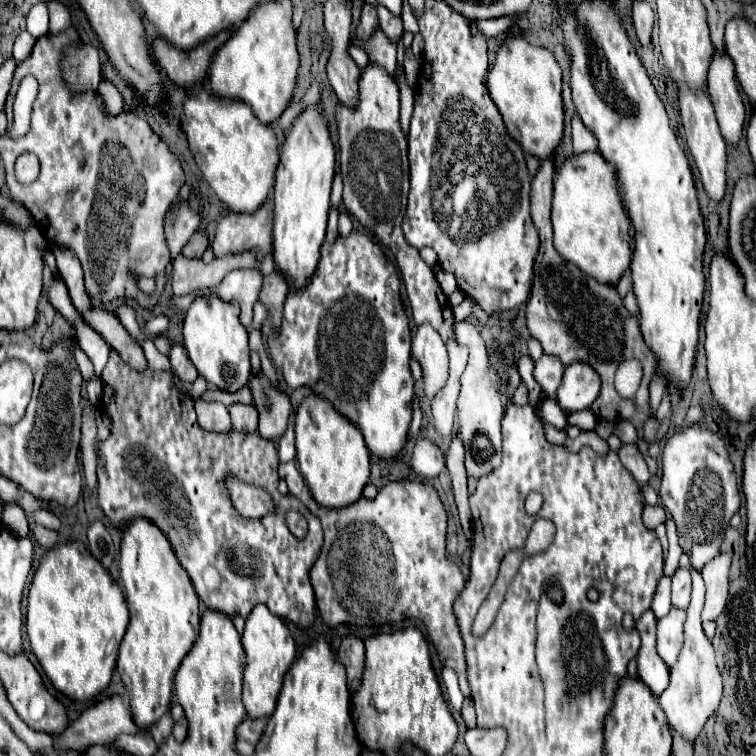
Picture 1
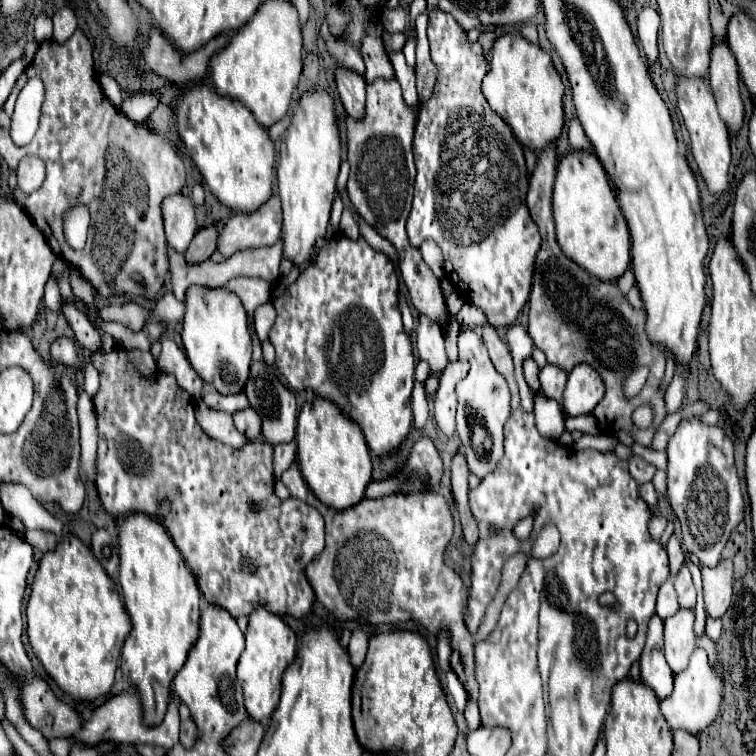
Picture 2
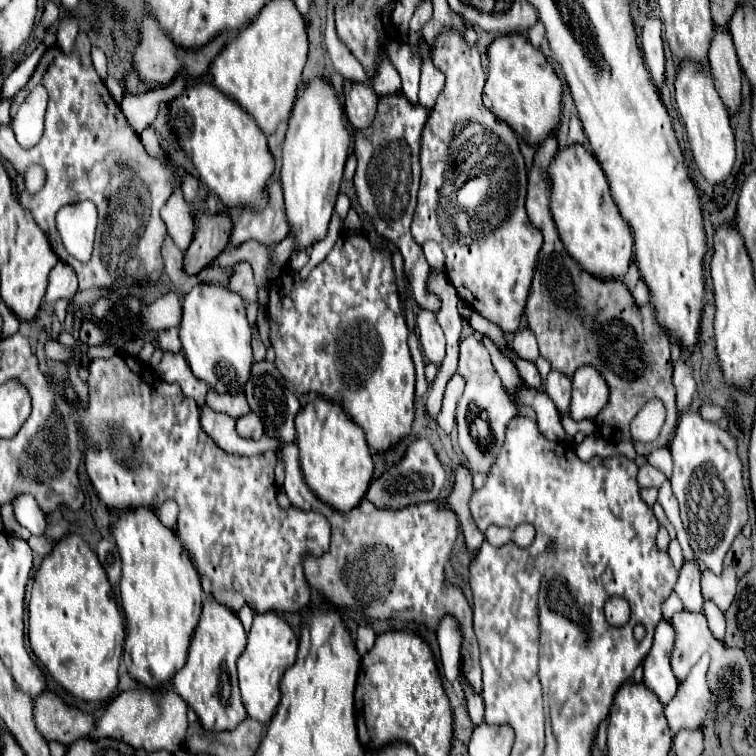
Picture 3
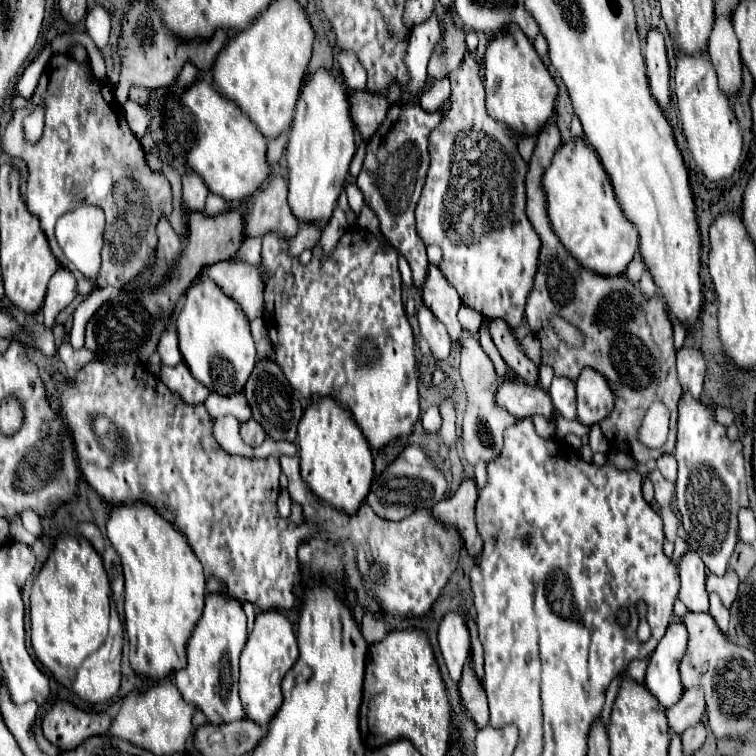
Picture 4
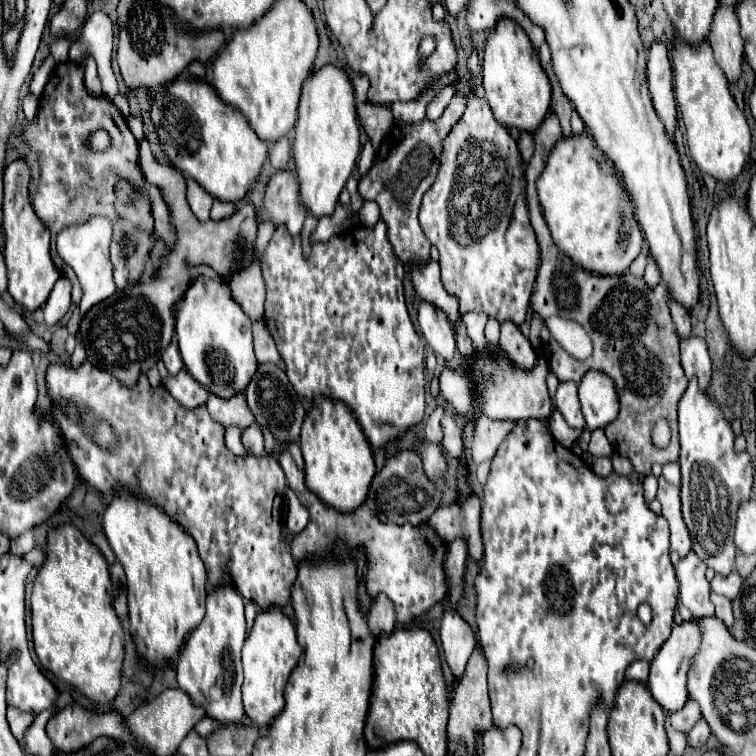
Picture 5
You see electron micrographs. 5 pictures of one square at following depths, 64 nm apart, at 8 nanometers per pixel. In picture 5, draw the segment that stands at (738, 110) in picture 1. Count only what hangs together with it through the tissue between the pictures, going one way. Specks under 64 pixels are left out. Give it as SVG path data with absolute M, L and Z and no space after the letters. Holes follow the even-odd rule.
M718 6L714 14L714 22L708 34L708 42L714 50L716 62L724 70L728 82L738 80L740 66L744 60L742 50L742 36L740 36L740 22L736 20L736 8L734 6Z

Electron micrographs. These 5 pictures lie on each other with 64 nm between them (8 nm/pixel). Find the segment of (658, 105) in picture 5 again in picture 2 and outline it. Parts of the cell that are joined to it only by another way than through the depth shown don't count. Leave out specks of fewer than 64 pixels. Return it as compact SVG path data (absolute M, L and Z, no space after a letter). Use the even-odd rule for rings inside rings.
M646 6L638 16L638 40L650 64L658 64L658 30L660 16L654 8Z

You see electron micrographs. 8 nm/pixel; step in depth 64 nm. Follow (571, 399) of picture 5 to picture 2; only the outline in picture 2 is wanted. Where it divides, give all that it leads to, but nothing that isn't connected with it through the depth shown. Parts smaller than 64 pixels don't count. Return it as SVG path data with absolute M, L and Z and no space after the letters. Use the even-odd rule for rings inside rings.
M548 364L546 368L540 370L540 384L542 384L544 396L556 400L558 404L562 404L566 380L568 380L568 374L562 368L554 366L554 364Z

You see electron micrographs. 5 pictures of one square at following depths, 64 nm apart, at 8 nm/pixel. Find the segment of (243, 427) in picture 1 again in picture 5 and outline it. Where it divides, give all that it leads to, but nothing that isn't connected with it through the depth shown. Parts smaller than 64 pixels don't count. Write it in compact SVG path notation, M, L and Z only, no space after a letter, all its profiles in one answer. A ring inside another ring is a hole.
M252 424L250 428L246 428L242 432L242 444L248 450L248 454L252 456L262 456L264 454L264 438L260 432L258 424Z

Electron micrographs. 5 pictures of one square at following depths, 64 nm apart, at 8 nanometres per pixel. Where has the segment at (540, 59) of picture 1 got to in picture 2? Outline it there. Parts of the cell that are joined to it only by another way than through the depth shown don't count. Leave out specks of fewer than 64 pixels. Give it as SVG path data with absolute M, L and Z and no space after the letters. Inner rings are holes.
M502 34L494 42L490 70L484 78L482 92L494 112L498 112L512 128L520 144L532 150L542 150L548 142L554 142L560 136L564 124L562 80L552 64L552 56L524 36Z

